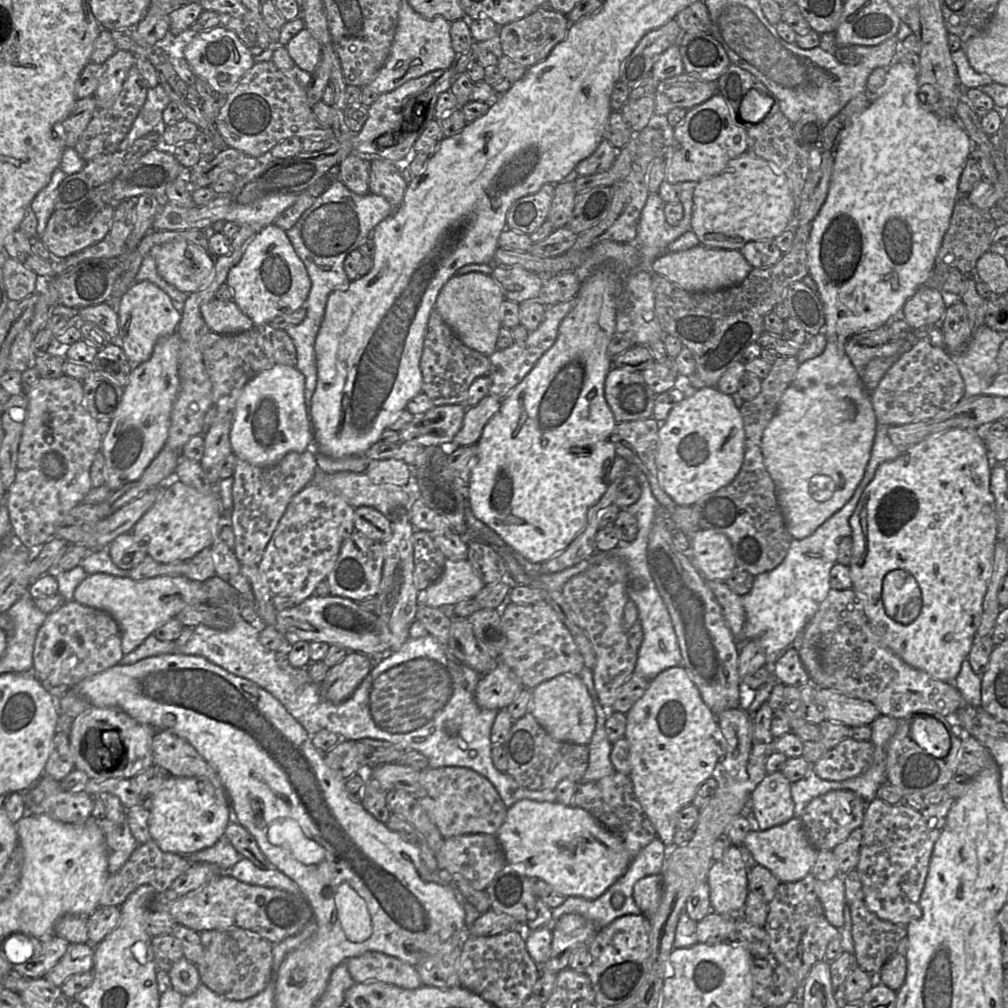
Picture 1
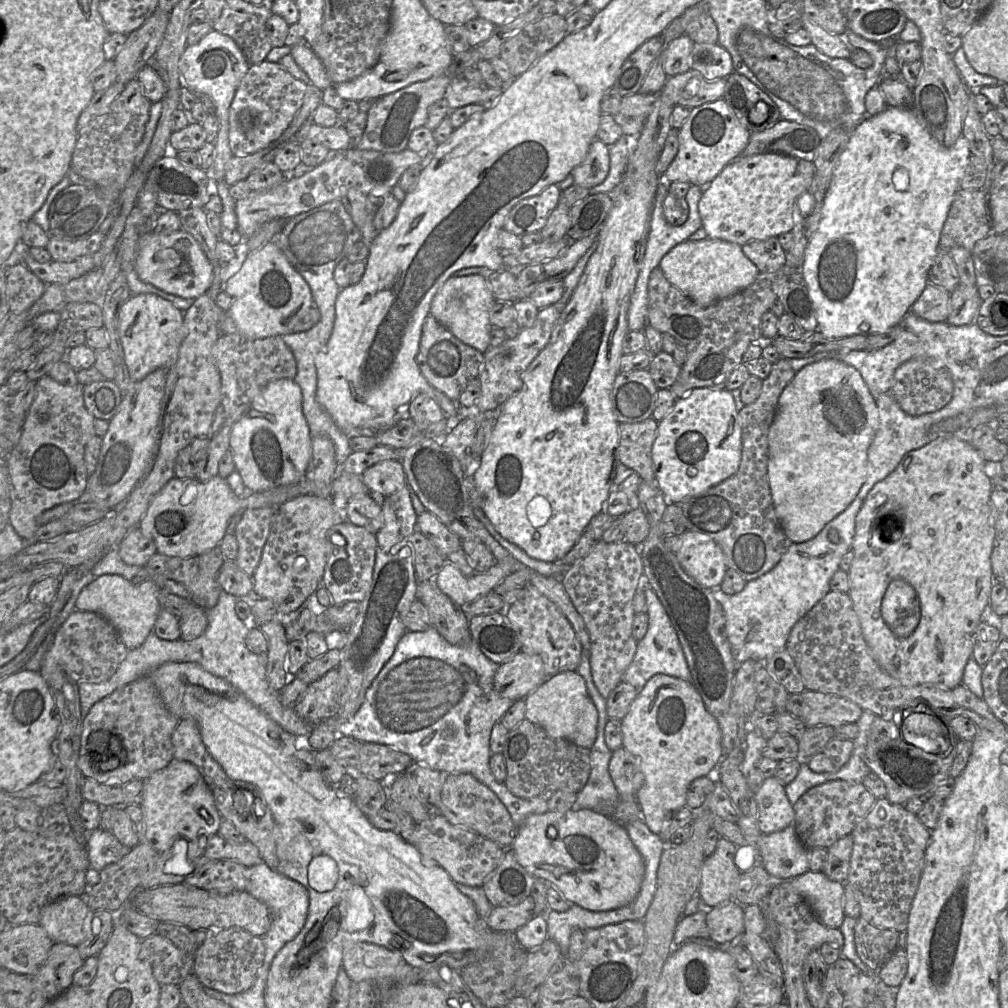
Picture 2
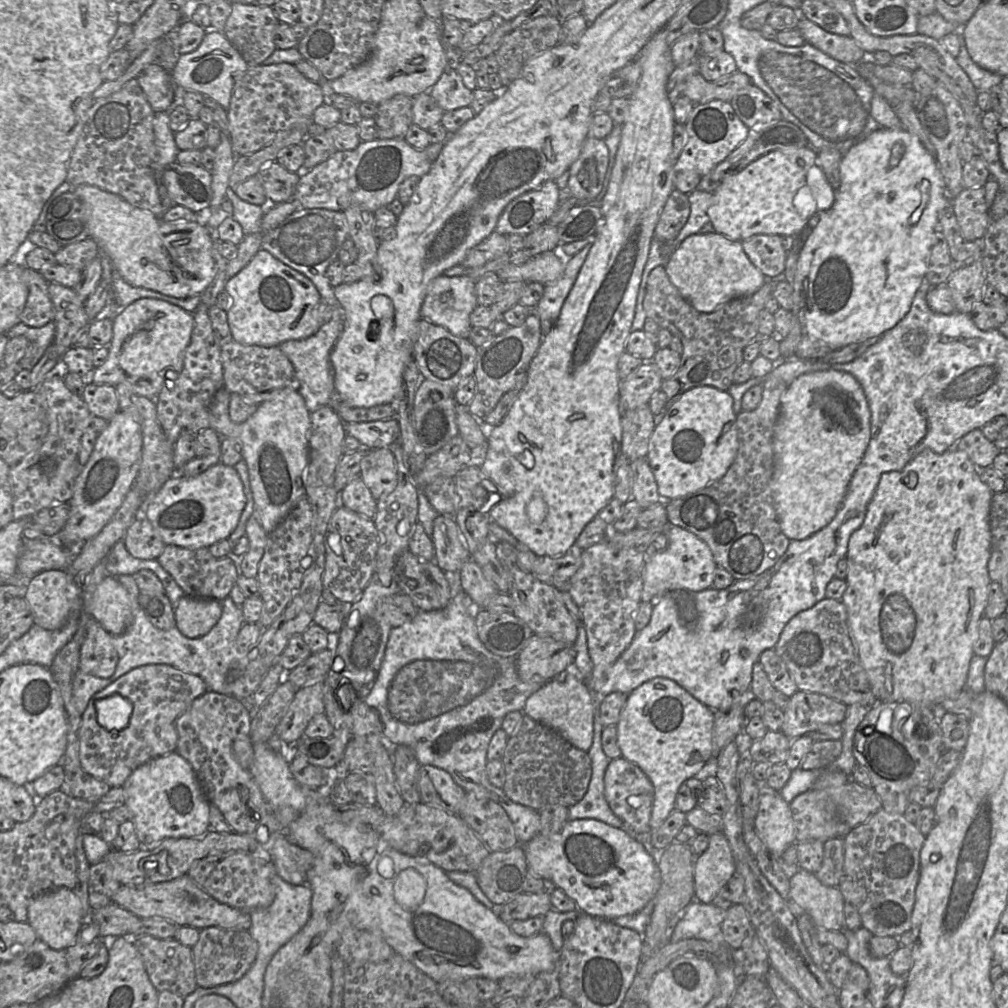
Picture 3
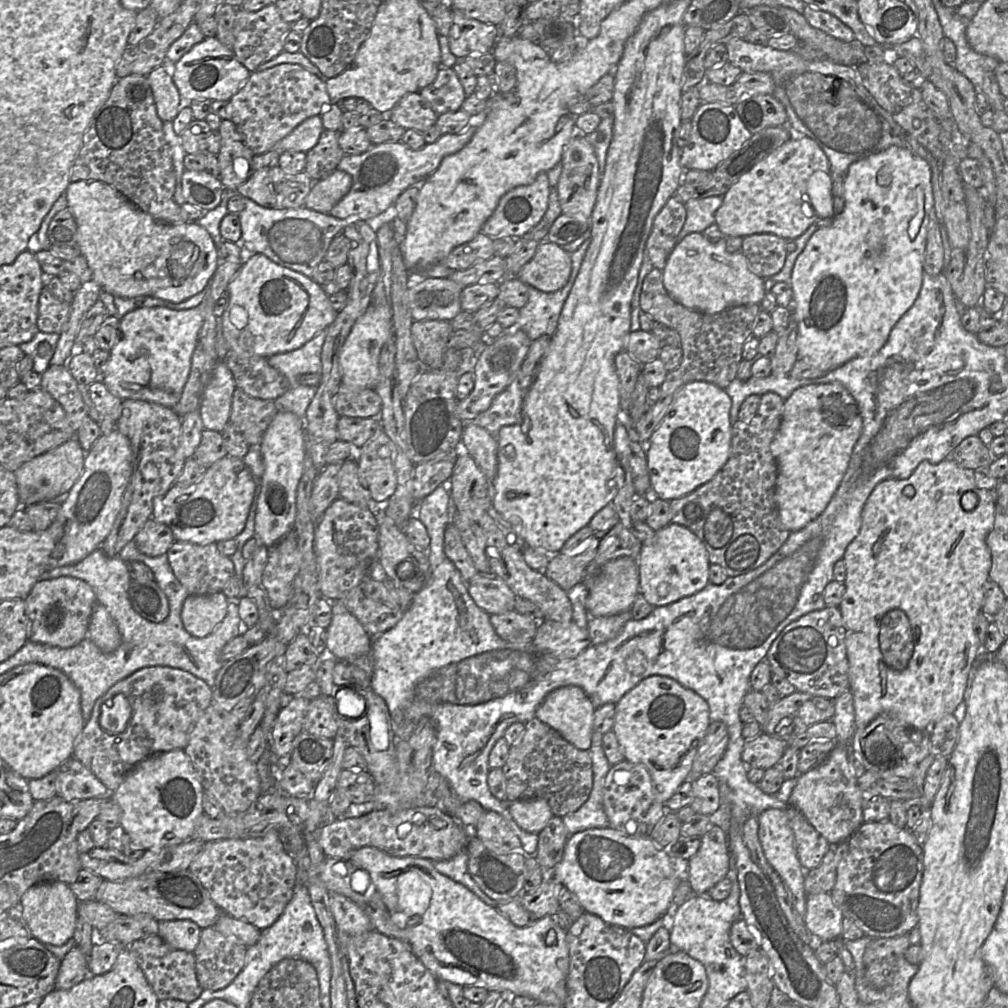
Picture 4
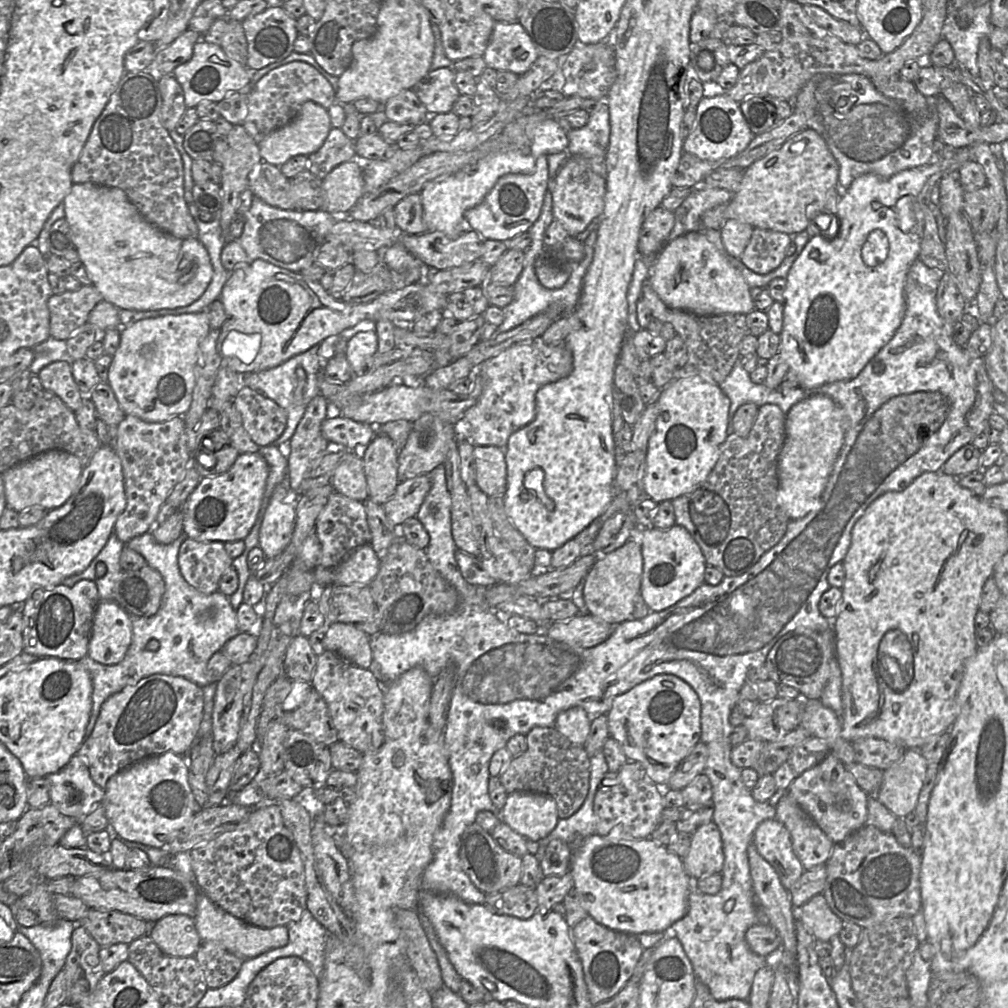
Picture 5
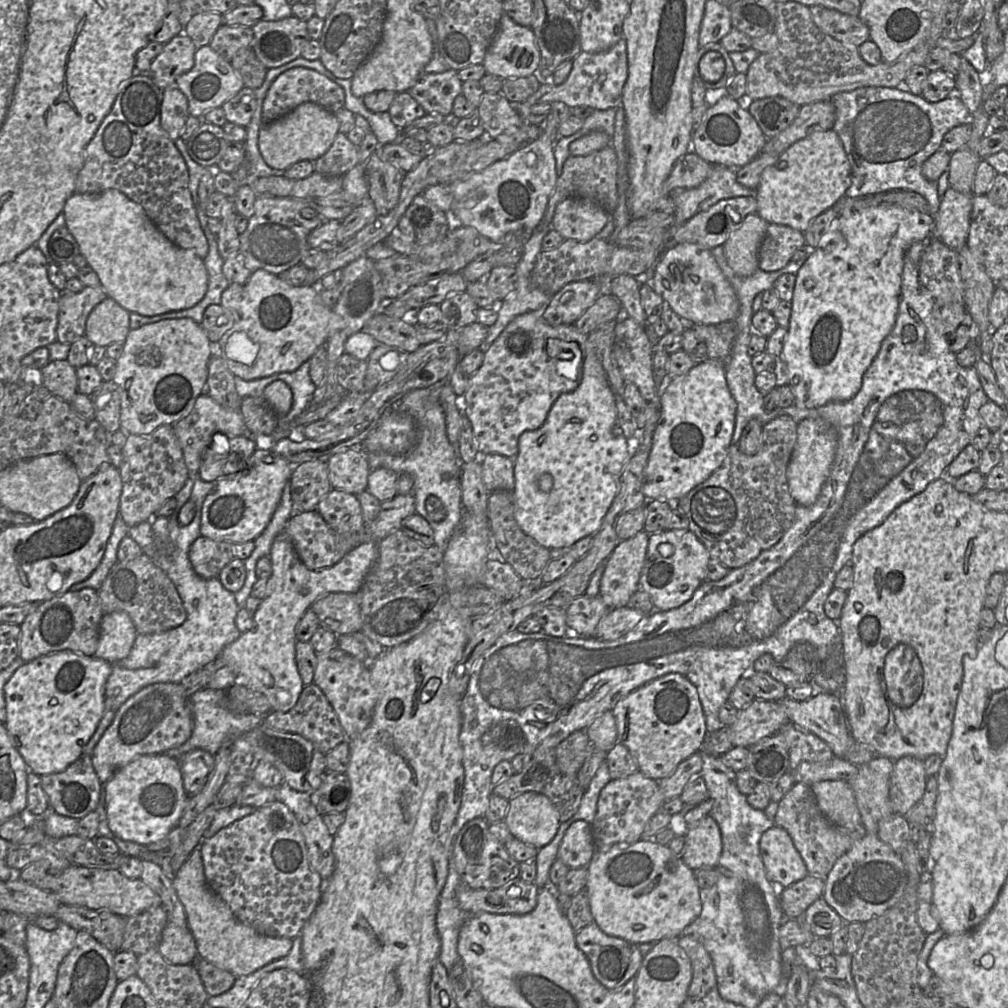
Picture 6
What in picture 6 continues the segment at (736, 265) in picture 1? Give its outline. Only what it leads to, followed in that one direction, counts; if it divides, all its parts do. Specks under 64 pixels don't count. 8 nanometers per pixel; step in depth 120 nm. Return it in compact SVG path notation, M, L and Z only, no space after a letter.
M694 243L666 250L651 272L651 287L688 325L711 325L734 320L739 313L737 294L718 266L712 251Z

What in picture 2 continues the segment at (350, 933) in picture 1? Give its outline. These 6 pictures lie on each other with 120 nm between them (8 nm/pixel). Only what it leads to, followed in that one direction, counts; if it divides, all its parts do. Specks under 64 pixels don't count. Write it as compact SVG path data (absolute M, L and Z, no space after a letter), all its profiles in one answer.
M359 885L350 892L349 906L342 921L342 928L347 932L355 932L368 928L374 920L372 905Z

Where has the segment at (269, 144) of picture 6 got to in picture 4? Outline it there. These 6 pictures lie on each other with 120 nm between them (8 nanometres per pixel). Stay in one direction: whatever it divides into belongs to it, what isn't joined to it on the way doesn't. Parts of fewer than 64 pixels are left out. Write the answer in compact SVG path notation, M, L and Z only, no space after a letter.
M320 115L309 117L286 137L278 141L272 149L278 153L285 151L306 153L317 144L323 130L324 127Z

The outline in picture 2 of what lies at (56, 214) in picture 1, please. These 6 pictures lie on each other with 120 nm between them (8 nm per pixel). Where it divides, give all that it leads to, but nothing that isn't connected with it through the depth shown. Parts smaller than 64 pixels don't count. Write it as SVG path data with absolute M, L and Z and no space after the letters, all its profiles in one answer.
M96 231L86 239L68 241L50 236L45 247L50 253L52 260L70 262L84 255L93 255L101 247L105 235Z

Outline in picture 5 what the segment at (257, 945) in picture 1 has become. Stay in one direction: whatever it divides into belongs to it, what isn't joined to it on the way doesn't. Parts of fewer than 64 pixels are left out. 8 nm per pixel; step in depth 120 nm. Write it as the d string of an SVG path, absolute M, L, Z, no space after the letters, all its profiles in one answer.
M201 941L194 958L203 973L207 987L211 989L223 987L231 982L244 961L213 941Z

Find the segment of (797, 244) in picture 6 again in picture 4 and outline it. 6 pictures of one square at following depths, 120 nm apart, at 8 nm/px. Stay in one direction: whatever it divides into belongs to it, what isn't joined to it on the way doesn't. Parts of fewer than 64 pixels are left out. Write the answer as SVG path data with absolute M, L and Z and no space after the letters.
M756 233L743 237L742 253L749 269L762 279L777 274L784 266L788 253L785 240L772 233Z

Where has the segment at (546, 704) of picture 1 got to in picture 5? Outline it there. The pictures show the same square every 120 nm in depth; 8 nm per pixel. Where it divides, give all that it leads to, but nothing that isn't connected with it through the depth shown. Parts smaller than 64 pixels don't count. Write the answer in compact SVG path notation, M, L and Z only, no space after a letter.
M579 706L558 714L554 728L571 743L584 747L590 733L591 721L587 712Z

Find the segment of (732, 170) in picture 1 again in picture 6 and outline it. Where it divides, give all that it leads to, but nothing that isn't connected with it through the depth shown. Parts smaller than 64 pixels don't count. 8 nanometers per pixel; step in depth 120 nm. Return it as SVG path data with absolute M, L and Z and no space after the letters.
M834 130L814 131L798 140L780 154L776 162L766 167L756 188L757 212L769 224L786 225L806 231L811 221L831 208L851 185L851 164L839 135Z

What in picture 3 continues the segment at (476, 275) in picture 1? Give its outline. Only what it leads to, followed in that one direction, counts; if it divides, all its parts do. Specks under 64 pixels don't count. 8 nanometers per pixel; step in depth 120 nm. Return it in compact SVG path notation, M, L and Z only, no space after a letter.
M464 275L436 277L428 286L421 317L468 339L472 328L470 315L478 305L475 283L475 279Z

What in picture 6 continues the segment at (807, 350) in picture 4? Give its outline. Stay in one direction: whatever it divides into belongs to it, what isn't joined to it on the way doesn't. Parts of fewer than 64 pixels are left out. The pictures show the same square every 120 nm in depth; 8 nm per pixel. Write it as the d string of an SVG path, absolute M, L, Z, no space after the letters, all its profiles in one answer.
M899 206L870 207L852 214L841 214L830 225L821 237L818 246L811 249L807 260L796 274L796 283L791 301L790 324L778 362L778 385L787 384L795 397L795 405L800 408L816 408L832 401L852 399L862 386L865 371L878 354L883 340L893 329L899 307L904 256L915 242L929 240L934 233L934 217L918 210L909 210Z

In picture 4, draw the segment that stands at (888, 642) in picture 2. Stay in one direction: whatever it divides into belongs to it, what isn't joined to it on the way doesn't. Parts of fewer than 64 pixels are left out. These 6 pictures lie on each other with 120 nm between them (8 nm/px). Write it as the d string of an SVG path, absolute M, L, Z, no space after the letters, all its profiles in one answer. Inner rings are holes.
M951 458L937 464L922 461L907 479L886 479L879 482L864 505L859 534L847 546L843 556L846 564L845 592L838 606L846 631L848 673L850 691L854 699L856 729L865 728L877 716L886 714L914 729L929 730L945 715L959 714L961 711L970 676L982 650L981 642L975 631L975 621L982 611L985 584L990 579L992 558L986 544L986 537L993 528L996 507L994 491L978 488L974 481L973 472L964 469ZM968 491L973 491L978 496L978 504L973 510L962 508L962 495Z

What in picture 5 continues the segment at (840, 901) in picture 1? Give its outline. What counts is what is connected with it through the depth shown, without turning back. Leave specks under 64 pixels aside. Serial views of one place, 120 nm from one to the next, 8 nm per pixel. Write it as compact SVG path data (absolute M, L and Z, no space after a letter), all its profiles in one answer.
M823 894L815 895L798 909L797 917L816 940L830 942L842 929L842 919L830 909Z

